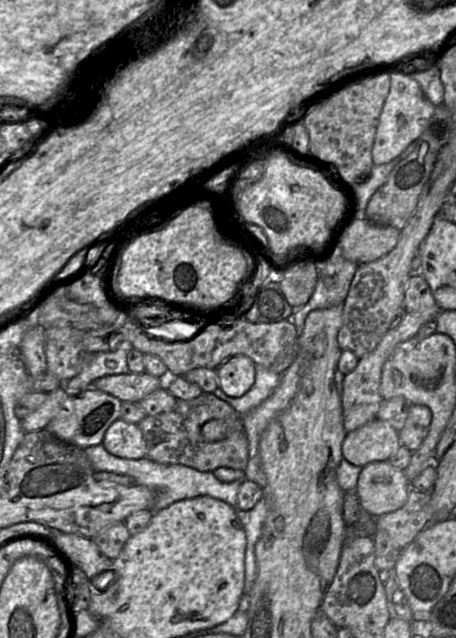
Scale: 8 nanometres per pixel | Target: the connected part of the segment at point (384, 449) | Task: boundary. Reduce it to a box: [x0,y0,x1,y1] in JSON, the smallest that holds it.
[342,418,400,467]

